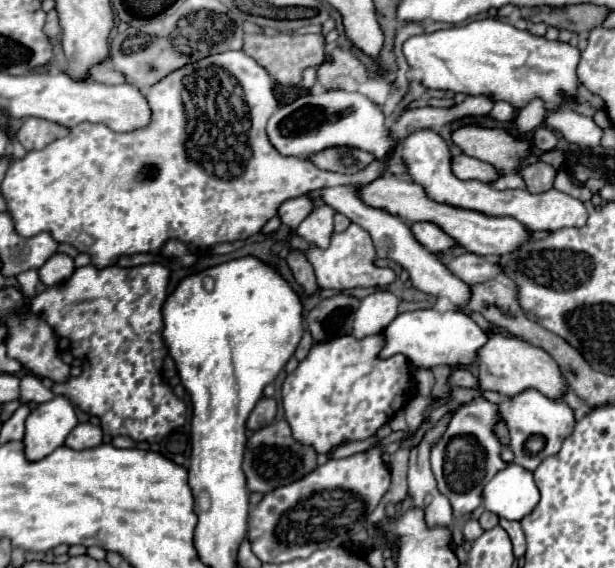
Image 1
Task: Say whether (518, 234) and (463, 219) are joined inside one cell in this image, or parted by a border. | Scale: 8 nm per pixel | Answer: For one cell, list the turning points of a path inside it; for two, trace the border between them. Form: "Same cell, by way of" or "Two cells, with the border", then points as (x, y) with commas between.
Same cell, by way of (515, 229), (479, 219)

